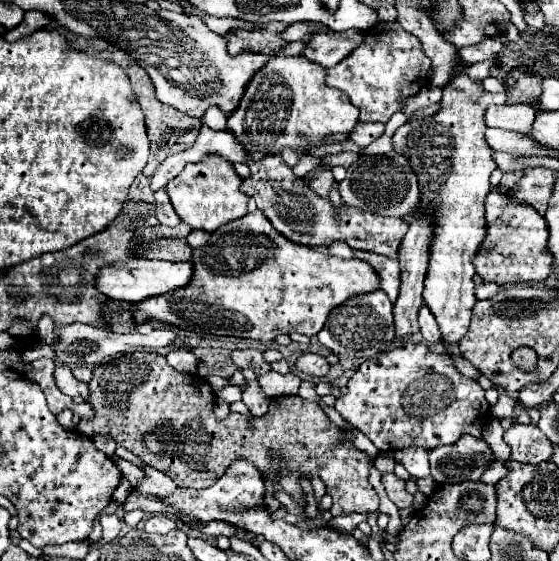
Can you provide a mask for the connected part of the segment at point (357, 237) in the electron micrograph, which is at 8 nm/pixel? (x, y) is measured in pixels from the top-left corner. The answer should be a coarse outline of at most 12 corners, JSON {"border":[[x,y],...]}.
{"border":[[279,155],[243,191],[293,243],[397,259],[407,223],[319,199]]}

